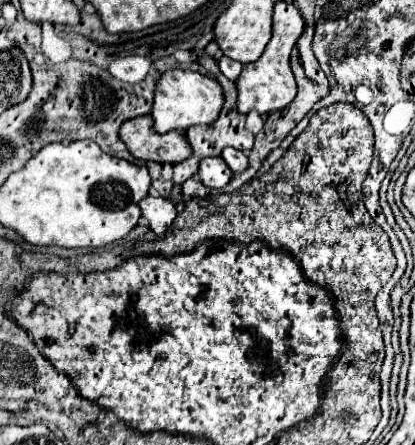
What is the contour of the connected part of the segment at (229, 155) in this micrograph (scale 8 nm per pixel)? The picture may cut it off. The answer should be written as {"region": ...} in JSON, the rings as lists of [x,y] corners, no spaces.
{"region":[[[226,147],[222,151],[222,159],[228,163],[228,167],[234,171],[234,173],[240,173],[240,171],[246,171],[248,169],[248,157],[238,151],[238,149],[232,149],[232,147]]]}

